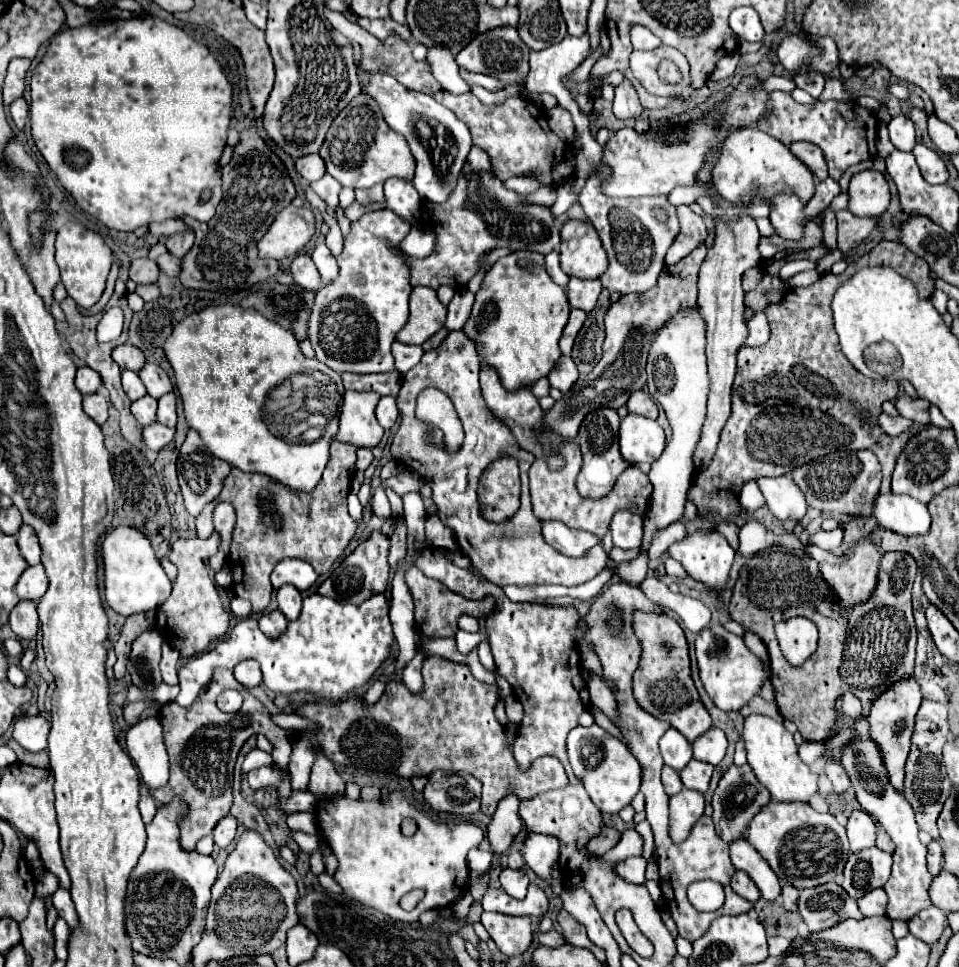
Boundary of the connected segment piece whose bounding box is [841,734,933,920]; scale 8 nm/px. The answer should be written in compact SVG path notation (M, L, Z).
M857 734L845 748L841 748L841 766L847 770L847 774L851 778L851 786L855 788L855 796L857 796L857 802L861 804L861 808L867 814L875 816L877 822L885 828L885 832L895 842L893 870L891 870L887 884L883 886L883 890L889 896L887 916L891 920L909 920L919 910L931 906L931 898L929 898L927 890L933 880L933 876L929 874L927 864L925 864L927 848L917 838L919 830L917 830L913 808L905 800L905 796L889 784L885 764L881 760L881 752L877 748L877 742L869 734L867 736Z

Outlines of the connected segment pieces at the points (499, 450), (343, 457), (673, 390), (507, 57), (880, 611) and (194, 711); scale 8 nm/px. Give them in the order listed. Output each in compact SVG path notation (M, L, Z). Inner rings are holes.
M449 332L447 338L441 342L439 348L429 350L423 354L421 362L411 368L403 376L403 386L397 398L397 406L401 412L401 426L393 436L391 454L407 466L409 470L417 472L433 490L433 502L437 504L437 514L445 526L455 532L459 548L467 554L473 566L493 584L563 584L563 586L577 586L595 578L607 566L607 552L597 544L585 558L569 558L557 552L553 546L545 542L541 536L541 524L531 510L529 498L529 478L527 472L535 460L529 452L521 450L515 444L509 428L501 424L487 408L481 388L479 388L479 356L473 342L463 332ZM435 386L445 392L465 428L465 440L457 452L445 452L442 439L438 439L438 431L425 433L425 426L415 416L415 398L417 394L427 388ZM503 454L511 454L519 460L521 468L521 508L513 518L503 524L493 524L481 518L479 504L477 504L477 482L487 464L501 458Z
M333 440L331 460L325 466L321 482L309 494L293 492L293 498L287 508L289 512L285 514L281 514L281 508L277 508L275 500L271 500L271 504L263 504L261 500L261 492L265 488L271 490L275 486L271 478L231 468L231 474L227 476L223 492L217 500L233 504L237 514L227 564L231 574L235 576L231 584L235 596L249 600L253 614L261 614L271 600L273 586L269 582L269 574L279 560L295 556L307 560L317 574L325 574L331 564L339 556L343 556L357 530L357 522L347 512L347 496L351 480L355 476L355 452L357 448L353 444Z
M681 310L663 330L657 332L647 360L647 388L651 398L665 410L669 426L671 426L671 440L667 448L663 450L661 458L653 462L653 468L649 472L649 480L653 484L651 504L645 518L645 536L643 536L643 548L649 548L651 536L655 530L665 528L671 522L677 522L683 518L685 512L685 500L687 492L695 480L695 468L693 468L693 452L697 448L697 440L701 438L701 426L705 422L705 408L707 408L707 394L709 394L709 374L707 374L707 362L705 362L705 320L699 310Z
M511 26L495 28L495 30L489 30L485 34L479 34L471 44L467 44L455 56L455 60L461 68L493 76L493 78L501 80L503 84L521 84L523 86L527 80L527 74L529 74L529 48L519 38L517 30Z
M775 546L753 554L743 566L733 588L729 612L733 620L755 632L767 644L775 702L781 716L795 722L805 740L827 740L841 728L867 730L869 704L873 704L889 684L913 676L917 630L911 612L911 588L917 572L919 568L909 554L887 552L879 566L879 584L873 596L855 606L839 606L837 596L833 596L829 584L823 582L819 574L819 564L805 550ZM793 616L805 616L819 628L815 660L811 656L799 668L783 658L775 642L775 624ZM845 692L853 692L863 704L863 712L853 724L835 708L837 698Z
M217 668L217 672L213 672L213 680L199 692L195 704L191 704L189 708L181 708L175 702L161 706L159 720L163 726L165 748L169 754L171 778L167 786L149 792L157 800L157 804L169 804L173 796L181 796L181 800L189 804L189 816L185 816L185 820L181 822L181 846L185 850L193 850L197 840L211 834L215 824L229 814L229 808L233 804L231 774L233 774L237 754L247 738L263 730L263 736L275 746L273 760L279 766L287 766L291 756L291 746L285 738L285 730L273 724L271 712L253 694L249 694L247 688L237 684L231 670ZM223 688L235 688L241 692L243 706L239 712L225 714L217 708L215 698L219 692L223 692Z

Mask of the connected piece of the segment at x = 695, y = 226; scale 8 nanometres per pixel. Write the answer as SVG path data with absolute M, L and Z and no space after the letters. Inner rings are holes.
M679 206L677 216L679 216L681 232L677 234L677 240L673 240L673 244L669 246L669 252L665 254L667 266L677 264L681 258L685 258L689 252L693 252L693 248L699 248L707 238L705 222L701 220L701 216L691 212L689 206Z

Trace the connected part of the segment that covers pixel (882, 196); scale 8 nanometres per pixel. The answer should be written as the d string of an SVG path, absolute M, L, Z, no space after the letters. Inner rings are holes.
M863 170L851 178L849 210L855 216L881 216L889 206L891 190L883 172Z

